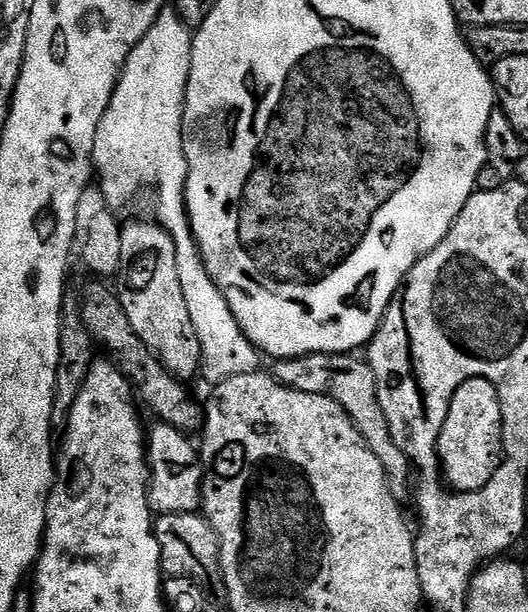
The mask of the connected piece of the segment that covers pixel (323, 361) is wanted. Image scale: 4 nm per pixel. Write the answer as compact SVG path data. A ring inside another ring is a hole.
M313 353L303 357L288 357L275 364L278 366L272 369L272 375L284 387L305 393L319 393L340 403L340 407L344 407L360 435L364 435L368 447L372 447L372 455L380 459L394 496L399 499L405 498L405 493L407 492L407 496L412 489L411 463L404 451L396 447L392 431L388 431L388 419L384 419L384 411L380 407L374 372L365 360L357 361L356 358L357 356L349 353Z

